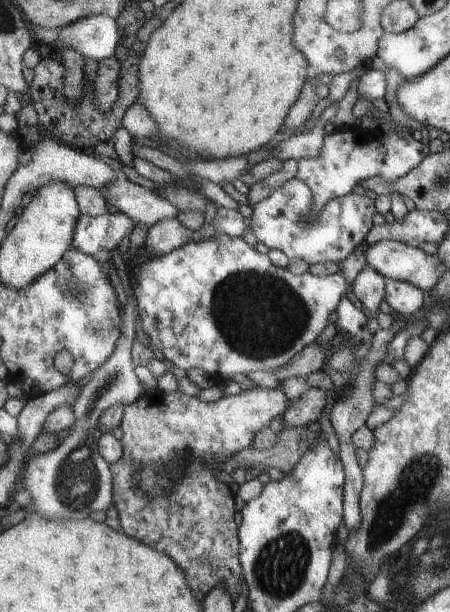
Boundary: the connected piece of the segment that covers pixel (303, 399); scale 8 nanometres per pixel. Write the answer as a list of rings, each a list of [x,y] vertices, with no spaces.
[[[316,386],[291,402],[291,406],[281,416],[284,428],[307,427],[310,422],[318,421],[326,404],[326,393]]]

